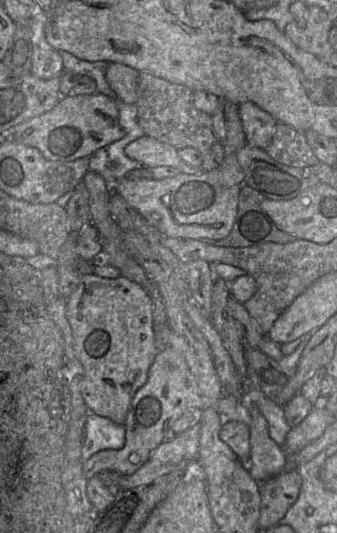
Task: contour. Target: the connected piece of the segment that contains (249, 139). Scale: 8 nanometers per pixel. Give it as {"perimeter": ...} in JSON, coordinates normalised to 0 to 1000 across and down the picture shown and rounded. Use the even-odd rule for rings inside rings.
{"perimeter":[[[751,193],[712,195],[709,221],[730,270],[786,281],[822,246],[825,231]]]}

